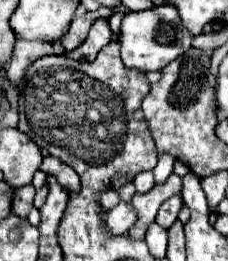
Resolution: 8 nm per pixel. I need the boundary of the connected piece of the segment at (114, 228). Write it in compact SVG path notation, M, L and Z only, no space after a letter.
M122 201L120 205L116 205L114 209L110 209L106 213L106 225L108 225L110 233L114 233L114 235L126 233L136 223L136 219L138 219L138 215L136 215L134 207L126 201Z

